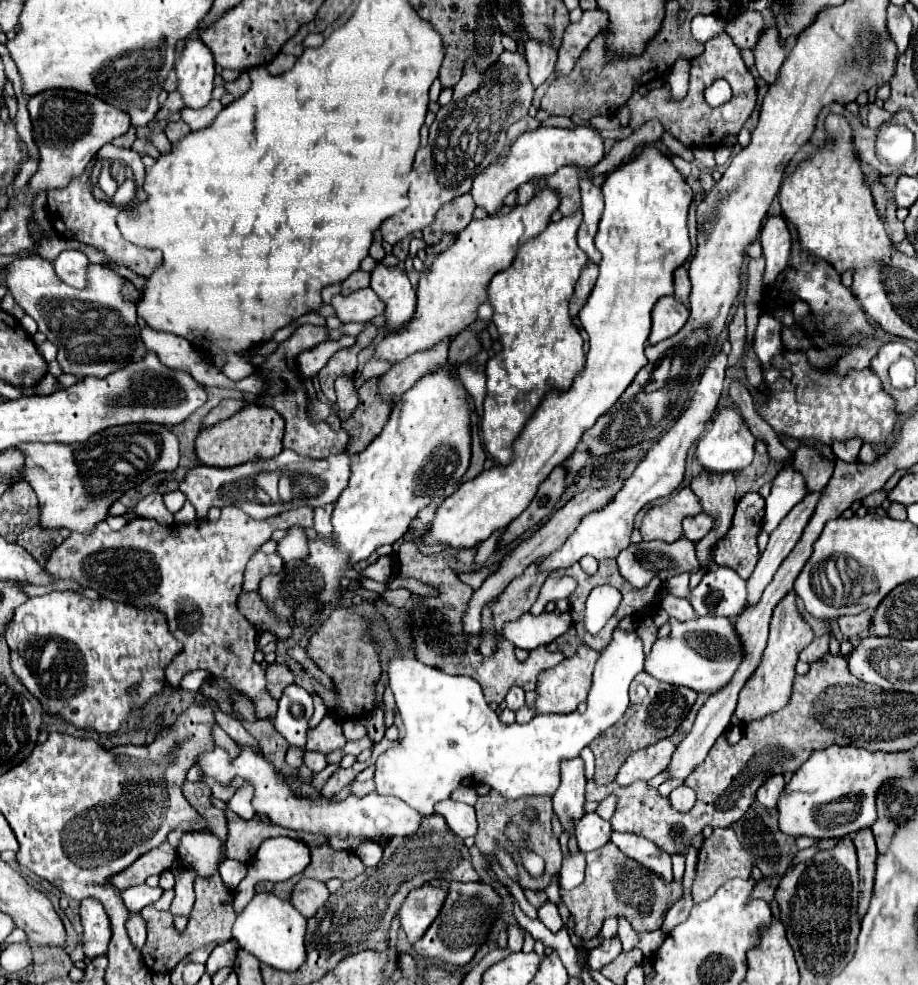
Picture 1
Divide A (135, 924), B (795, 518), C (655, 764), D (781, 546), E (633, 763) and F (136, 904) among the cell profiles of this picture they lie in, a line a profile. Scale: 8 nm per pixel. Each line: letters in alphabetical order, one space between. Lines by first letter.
A
B D
C E
F

